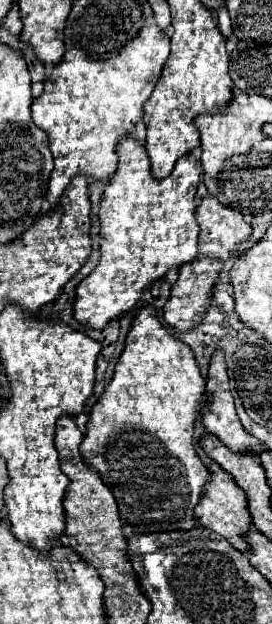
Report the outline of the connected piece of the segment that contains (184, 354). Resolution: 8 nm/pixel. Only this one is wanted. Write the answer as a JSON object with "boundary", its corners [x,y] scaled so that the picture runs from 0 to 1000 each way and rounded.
{"boundary":[[[559,489],[515,492],[463,537],[463,556],[426,582],[419,604],[331,655],[309,707],[294,710],[301,736],[368,758],[375,771],[426,796],[449,835],[507,854],[699,851],[721,845],[713,813],[735,803],[750,774],[772,768],[757,745],[706,713],[713,675],[735,665],[735,649],[757,649],[750,623],[757,607],[728,591],[706,559],[588,521]]]}

